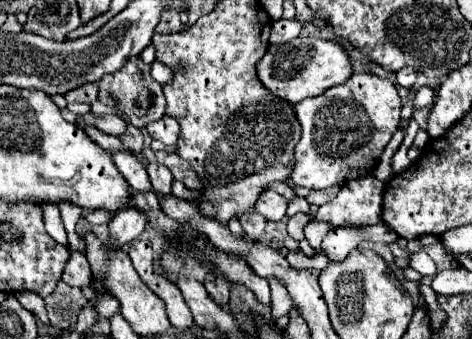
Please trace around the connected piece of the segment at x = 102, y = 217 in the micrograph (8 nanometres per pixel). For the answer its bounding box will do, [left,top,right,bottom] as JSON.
[82,209,115,225]

